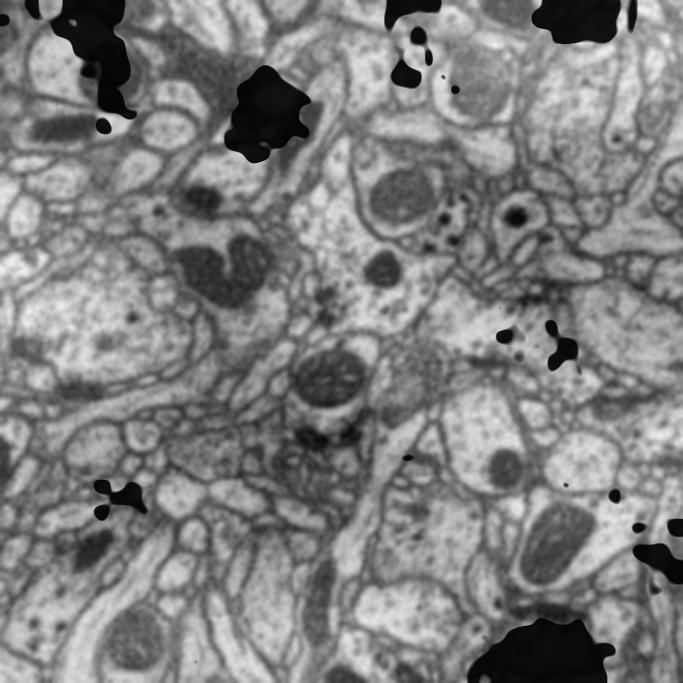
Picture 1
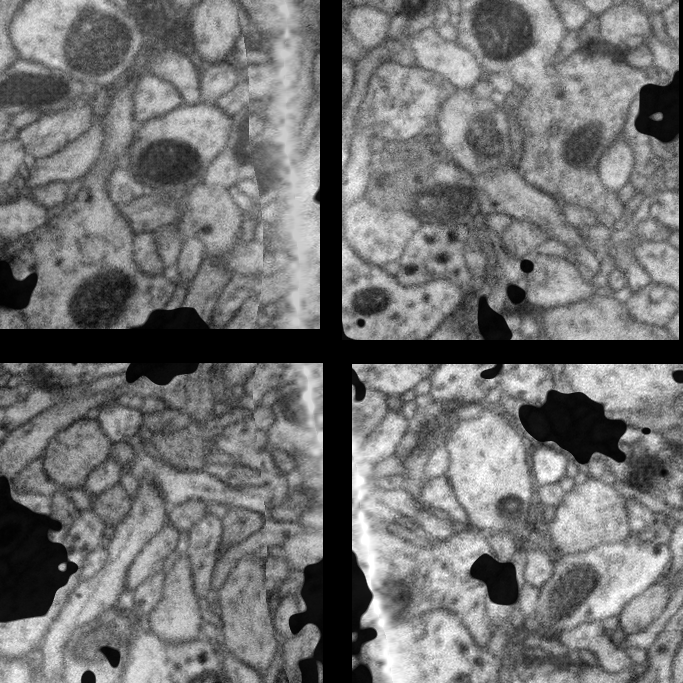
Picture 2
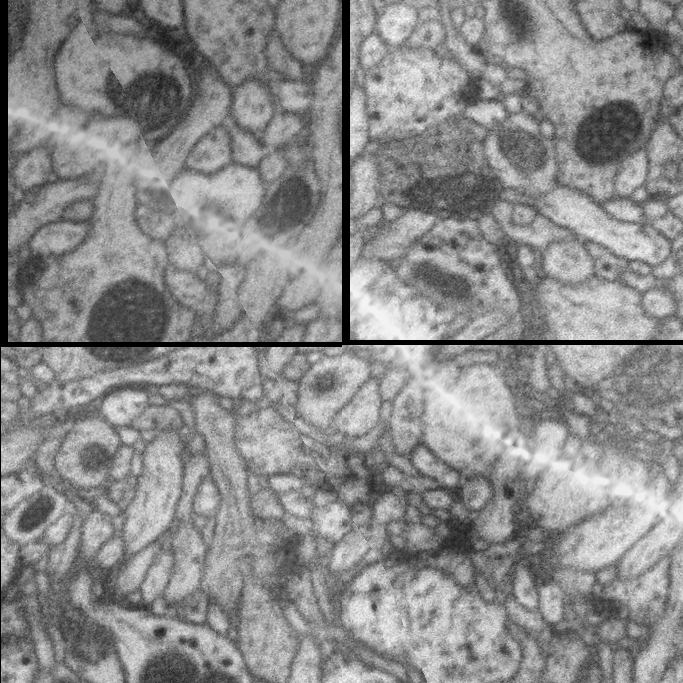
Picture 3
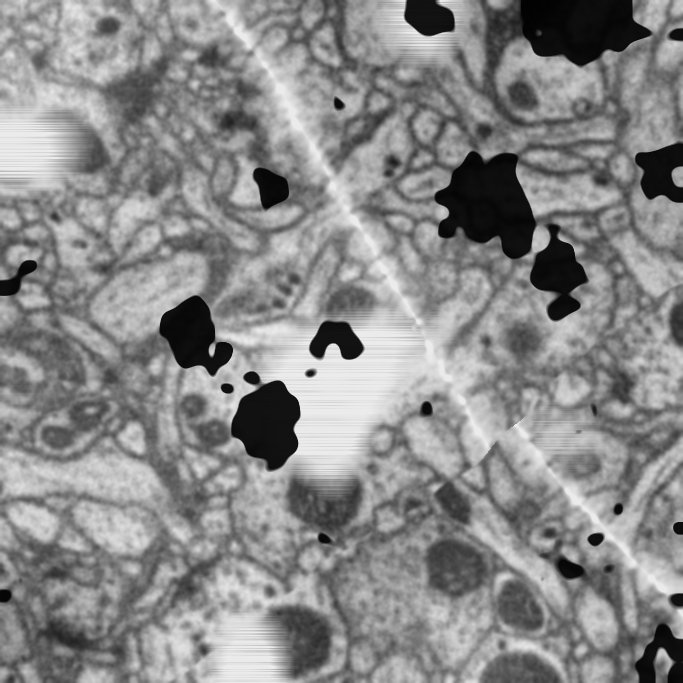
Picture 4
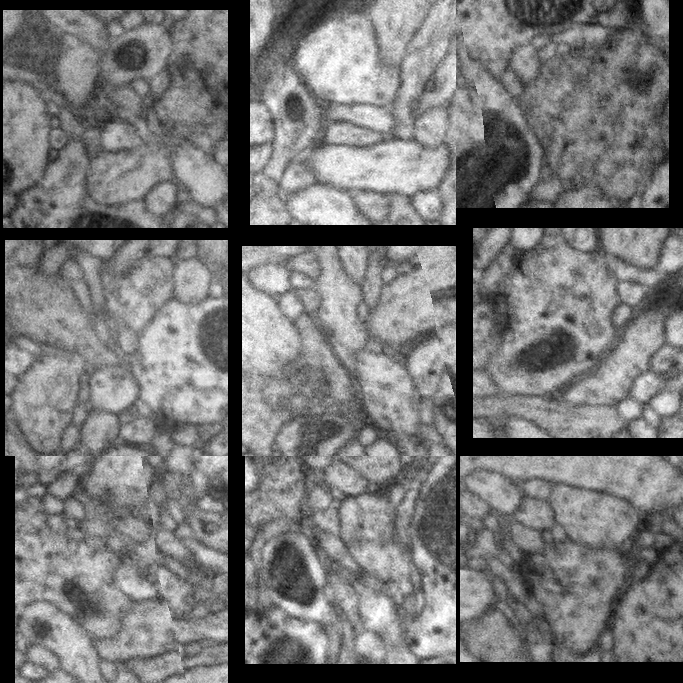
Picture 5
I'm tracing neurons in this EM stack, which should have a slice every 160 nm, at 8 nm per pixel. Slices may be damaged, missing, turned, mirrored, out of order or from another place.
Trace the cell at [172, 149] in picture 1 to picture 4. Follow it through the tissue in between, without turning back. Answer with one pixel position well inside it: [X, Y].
[453, 148]

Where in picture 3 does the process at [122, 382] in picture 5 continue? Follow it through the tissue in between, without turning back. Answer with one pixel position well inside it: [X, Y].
[121, 407]

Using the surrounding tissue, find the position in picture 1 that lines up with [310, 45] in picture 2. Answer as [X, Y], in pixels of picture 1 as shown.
[331, 31]

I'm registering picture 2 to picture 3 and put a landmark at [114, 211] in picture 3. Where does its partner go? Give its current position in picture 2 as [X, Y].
[94, 188]

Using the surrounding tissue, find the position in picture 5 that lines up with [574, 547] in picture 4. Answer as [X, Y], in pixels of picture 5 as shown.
[340, 515]

